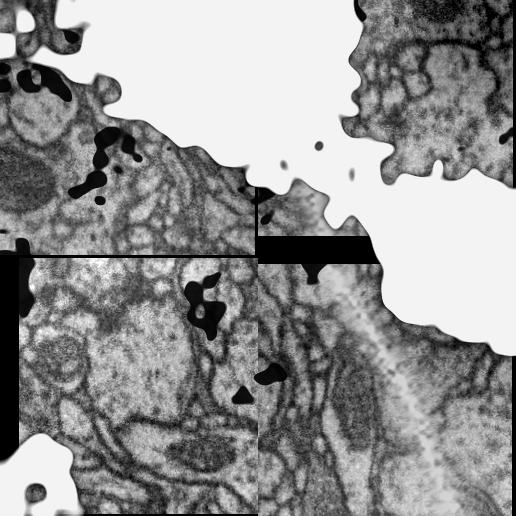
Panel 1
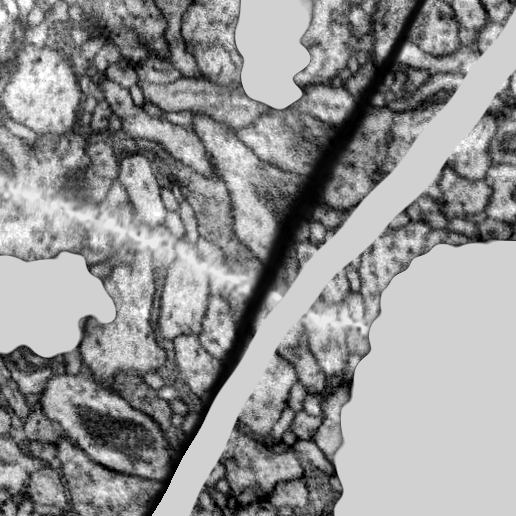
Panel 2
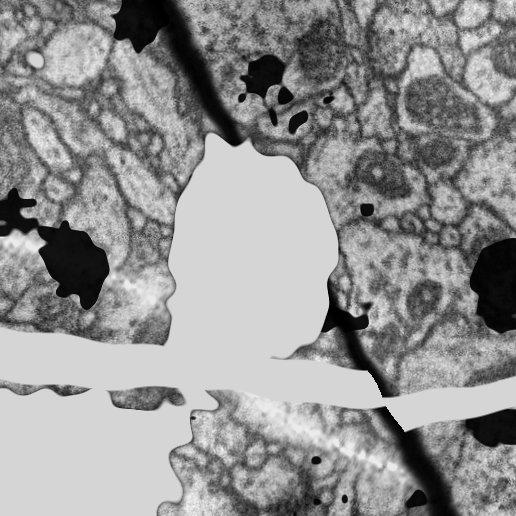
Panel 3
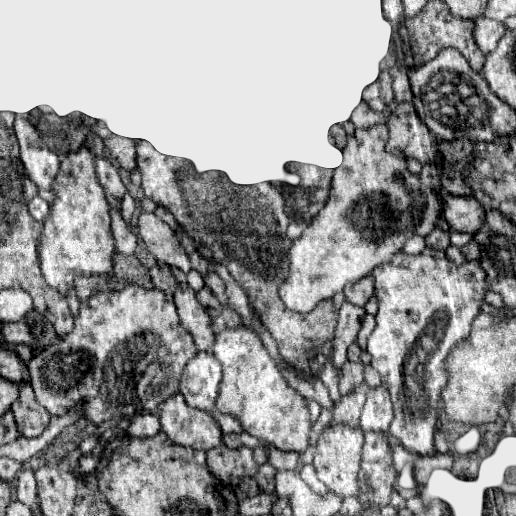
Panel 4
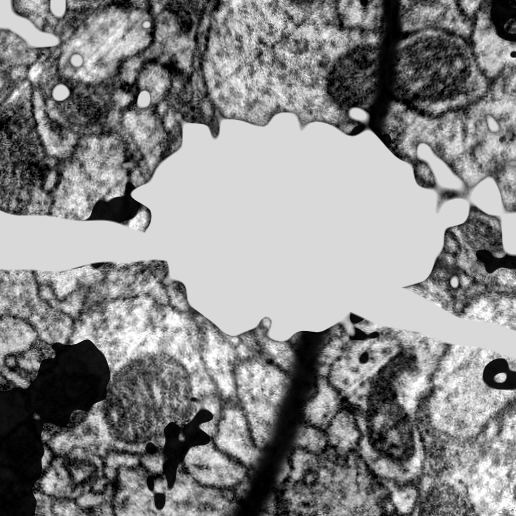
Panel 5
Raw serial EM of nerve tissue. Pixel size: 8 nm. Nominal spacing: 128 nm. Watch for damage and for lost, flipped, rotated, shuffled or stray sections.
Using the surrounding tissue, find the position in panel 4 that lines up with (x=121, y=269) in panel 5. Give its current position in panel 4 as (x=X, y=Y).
(x=113, y=250)

